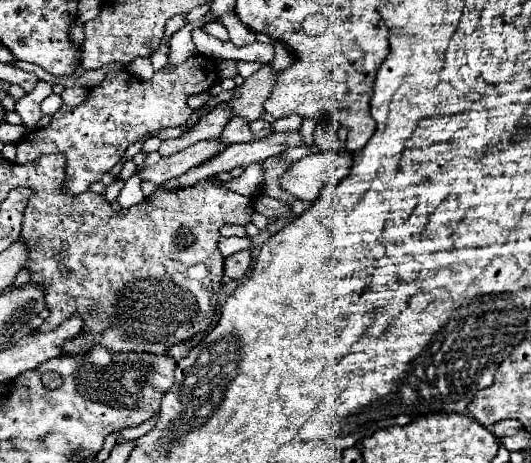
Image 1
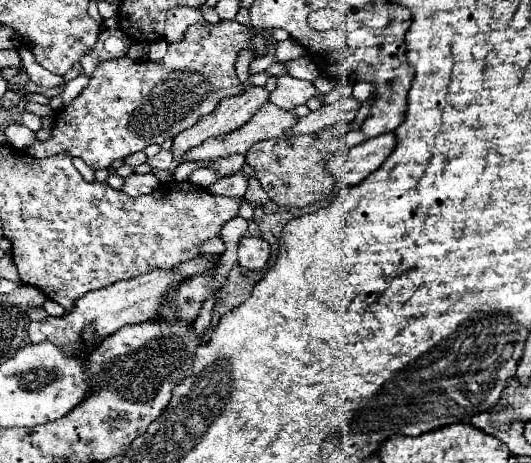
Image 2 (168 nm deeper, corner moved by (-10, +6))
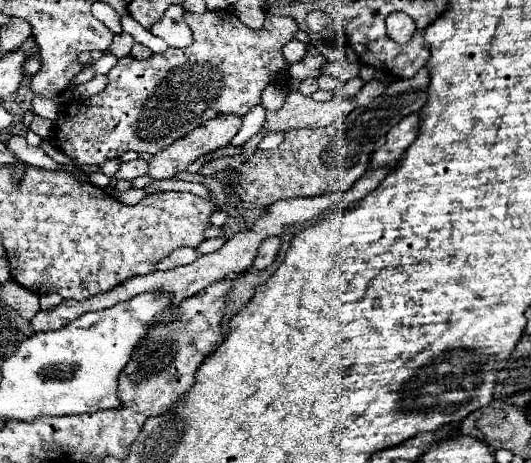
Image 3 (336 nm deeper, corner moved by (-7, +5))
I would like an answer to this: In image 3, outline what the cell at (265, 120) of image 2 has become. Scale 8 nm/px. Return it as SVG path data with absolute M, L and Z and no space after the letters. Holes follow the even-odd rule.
M290 93L286 103L276 111L266 111L266 121L262 131L276 133L276 131L290 131L290 129L314 129L326 127L332 121L348 115L350 99L346 97L332 97L326 103L312 101L302 93Z

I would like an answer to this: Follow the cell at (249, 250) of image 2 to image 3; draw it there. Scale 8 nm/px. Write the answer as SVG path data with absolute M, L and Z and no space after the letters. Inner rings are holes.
M266 237L262 241L262 245L258 247L258 253L256 253L256 259L254 259L252 267L266 269L268 265L272 265L272 261L276 259L278 249L280 249L280 239L278 237Z

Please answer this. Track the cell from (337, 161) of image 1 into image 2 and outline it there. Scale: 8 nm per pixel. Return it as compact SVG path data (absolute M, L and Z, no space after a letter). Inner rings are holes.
M395 132L369 138L367 142L351 148L349 152L335 154L327 164L327 172L339 176L345 186L361 184L371 172L375 172L385 162L385 158L393 152L395 144Z

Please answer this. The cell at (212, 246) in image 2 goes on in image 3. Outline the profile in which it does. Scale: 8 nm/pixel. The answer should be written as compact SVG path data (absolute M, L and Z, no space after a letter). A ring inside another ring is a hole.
M180 247L174 253L170 253L168 259L160 261L158 269L170 269L170 267L178 267L178 265L188 265L194 263L198 259L198 251L192 247Z

